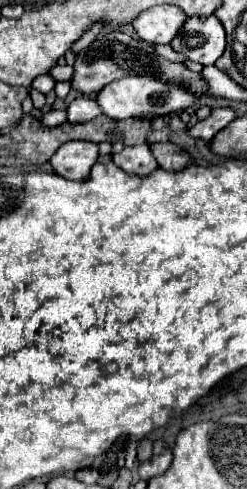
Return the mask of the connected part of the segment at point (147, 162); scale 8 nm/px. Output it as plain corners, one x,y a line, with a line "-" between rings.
148,143
124,147
124,151
114,153
114,163
126,173
134,173
134,175
148,175
154,169
158,169
158,163
150,153

